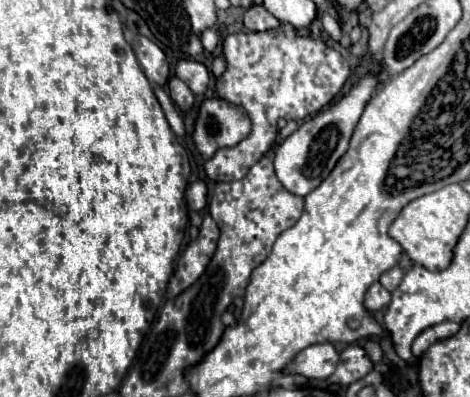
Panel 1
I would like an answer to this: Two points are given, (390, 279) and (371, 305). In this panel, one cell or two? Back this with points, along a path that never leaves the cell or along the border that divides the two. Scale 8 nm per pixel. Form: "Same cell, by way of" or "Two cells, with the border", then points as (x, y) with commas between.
Two cells, with the border (379, 282), (382, 284), (382, 287), (386, 289), (386, 291), (391, 292)

